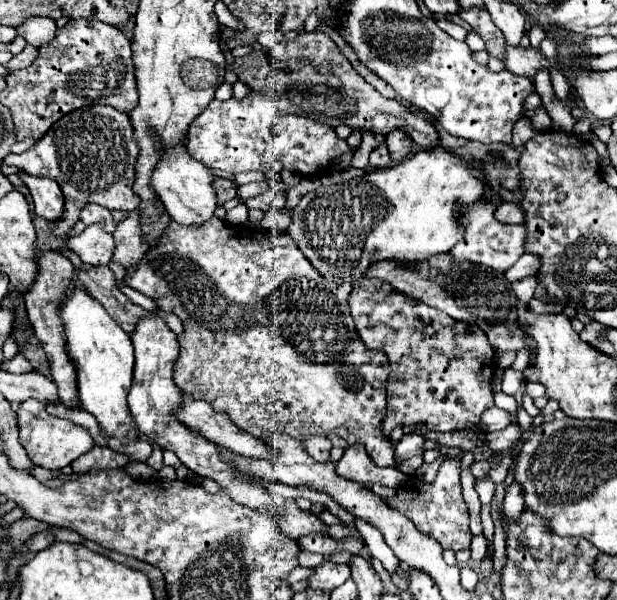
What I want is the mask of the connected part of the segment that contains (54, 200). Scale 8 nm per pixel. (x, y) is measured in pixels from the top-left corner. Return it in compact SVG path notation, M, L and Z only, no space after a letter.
M21 172L19 178L27 184L27 188L31 192L37 216L41 216L45 220L61 218L65 200L63 200L61 188L59 188L59 184L55 180L51 180L51 178L35 178L35 176L29 176L27 172Z

